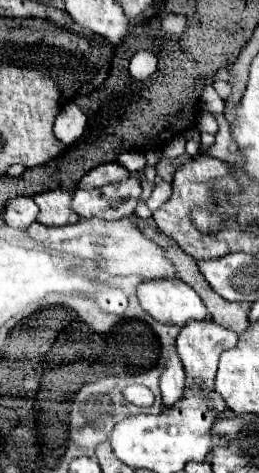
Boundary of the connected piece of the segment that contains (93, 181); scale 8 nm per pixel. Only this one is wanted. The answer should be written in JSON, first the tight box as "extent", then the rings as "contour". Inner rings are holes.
{"extent":[79,161,141,189],"contour":[[[117,161],[115,163],[105,163],[105,165],[99,165],[95,167],[93,171],[89,171],[81,183],[79,183],[79,189],[95,189],[95,187],[103,187],[103,185],[109,185],[113,181],[121,181],[125,177],[135,177],[141,181],[141,173],[129,173],[123,165],[119,165]]]}

